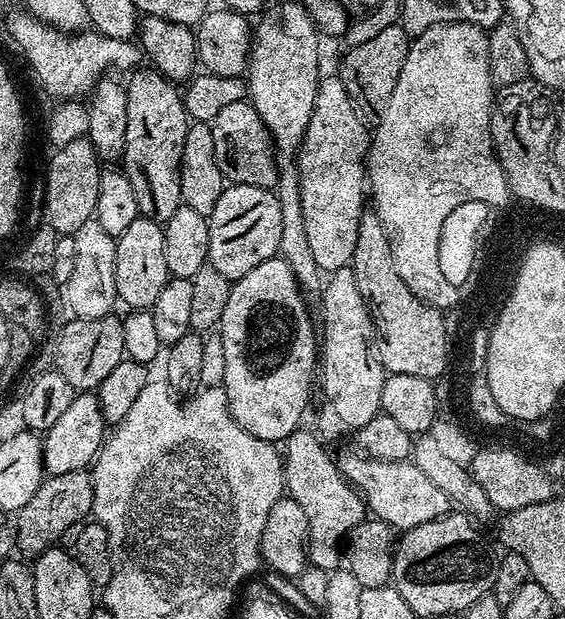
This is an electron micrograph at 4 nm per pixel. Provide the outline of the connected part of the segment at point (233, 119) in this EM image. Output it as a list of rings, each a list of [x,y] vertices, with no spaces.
[[[248,100],[230,103],[219,111],[219,115],[215,115],[211,124],[215,135],[215,159],[226,182],[272,190],[277,183],[273,140],[252,103]]]

